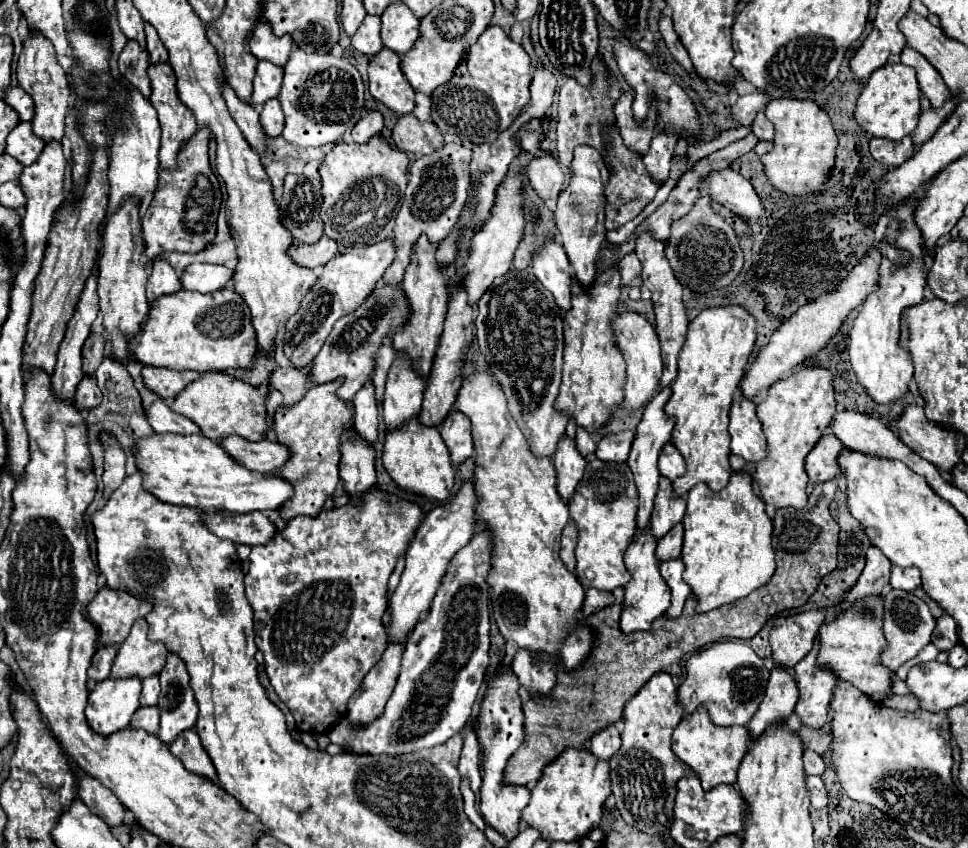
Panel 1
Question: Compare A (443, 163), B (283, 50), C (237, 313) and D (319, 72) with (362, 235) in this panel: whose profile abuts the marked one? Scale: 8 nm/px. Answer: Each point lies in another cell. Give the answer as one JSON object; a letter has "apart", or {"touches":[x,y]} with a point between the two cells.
{"A":{"touches":[407,177]},"B":"apart","C":"apart","D":{"touches":[358,119]}}

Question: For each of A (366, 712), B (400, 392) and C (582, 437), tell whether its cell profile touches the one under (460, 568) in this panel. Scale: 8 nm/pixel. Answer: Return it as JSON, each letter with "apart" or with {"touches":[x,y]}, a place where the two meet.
{"A":{"touches":[387,700]},"B":"apart","C":"apart"}

